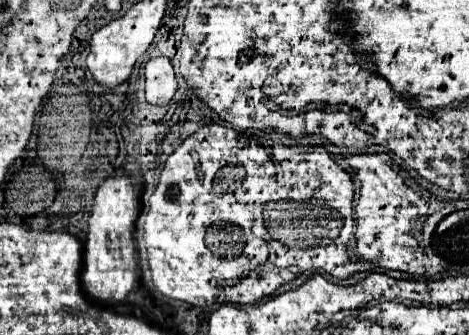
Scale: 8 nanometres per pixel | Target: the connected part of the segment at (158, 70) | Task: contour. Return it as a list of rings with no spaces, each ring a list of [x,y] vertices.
[[[154,57],[146,63],[146,101],[152,105],[166,105],[172,101],[178,81],[174,75],[174,69],[170,63],[166,63],[160,57]]]

